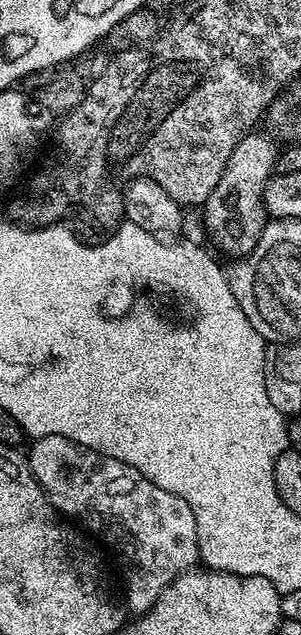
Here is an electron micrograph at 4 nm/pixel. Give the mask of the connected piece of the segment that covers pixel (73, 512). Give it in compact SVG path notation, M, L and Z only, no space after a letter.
M46 433L33 441L36 442L32 450L27 450L26 460L28 470L40 486L41 493L61 518L75 523L81 530L89 529L112 548L120 564L120 577L124 580L124 601L132 615L147 613L173 579L183 577L197 568L200 561L198 527L194 511L190 511L186 499L178 499L178 495L174 495L171 489L158 487L158 483L146 479L142 471L113 457L95 453L93 449L83 449L58 433Z

